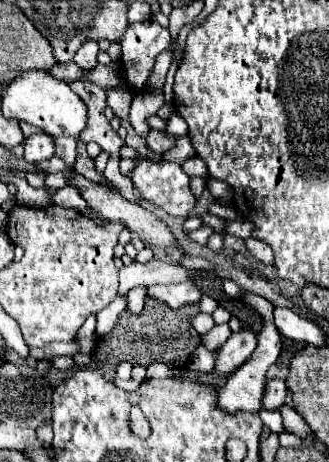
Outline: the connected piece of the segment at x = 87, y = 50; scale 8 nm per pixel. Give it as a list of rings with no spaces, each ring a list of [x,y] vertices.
[[[87,41],[83,43],[83,47],[77,51],[75,55],[75,63],[83,69],[93,69],[97,65],[97,53],[99,53],[99,45],[97,41]]]

